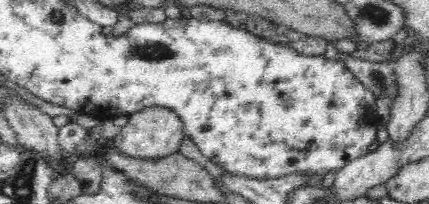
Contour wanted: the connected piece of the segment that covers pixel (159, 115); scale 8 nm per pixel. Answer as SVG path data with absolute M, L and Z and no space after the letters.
M148 108L128 116L128 123L111 138L113 148L122 156L136 160L162 160L179 152L185 138L182 120L166 108Z

